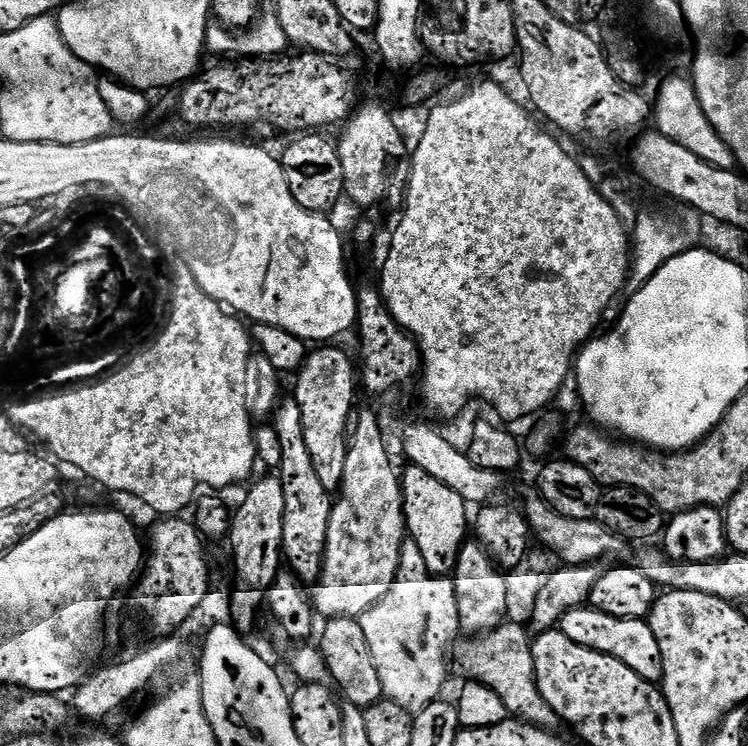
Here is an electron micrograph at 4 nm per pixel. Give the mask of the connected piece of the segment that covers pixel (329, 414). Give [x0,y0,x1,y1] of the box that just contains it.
[294,346,354,493]

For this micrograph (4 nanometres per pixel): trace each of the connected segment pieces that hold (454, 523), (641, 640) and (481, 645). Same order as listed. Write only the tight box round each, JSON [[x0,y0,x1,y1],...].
[[400,464,470,576],[558,606,663,681],[450,622,562,730]]

